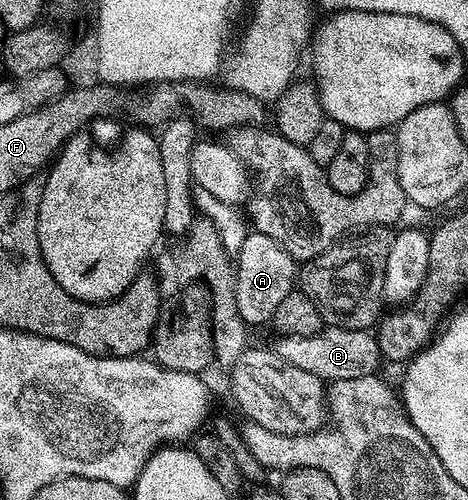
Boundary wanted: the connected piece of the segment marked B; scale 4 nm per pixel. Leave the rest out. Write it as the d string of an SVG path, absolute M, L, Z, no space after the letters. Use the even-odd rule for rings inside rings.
M325 327L315 335L278 336L276 340L271 345L273 352L278 353L287 363L303 367L303 371L311 371L311 375L320 377L326 383L339 379L372 377L378 372L377 364L383 361L376 336L363 329L339 330L336 327Z

